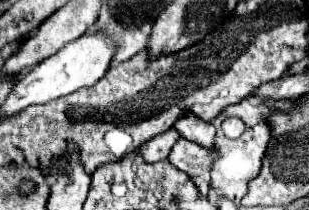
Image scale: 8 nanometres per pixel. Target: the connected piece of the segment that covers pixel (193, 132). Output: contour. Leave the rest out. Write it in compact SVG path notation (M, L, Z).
M189 113L189 117L181 117L177 121L175 129L189 141L201 145L201 147L213 147L213 137L215 137L215 127L207 121L201 121Z

